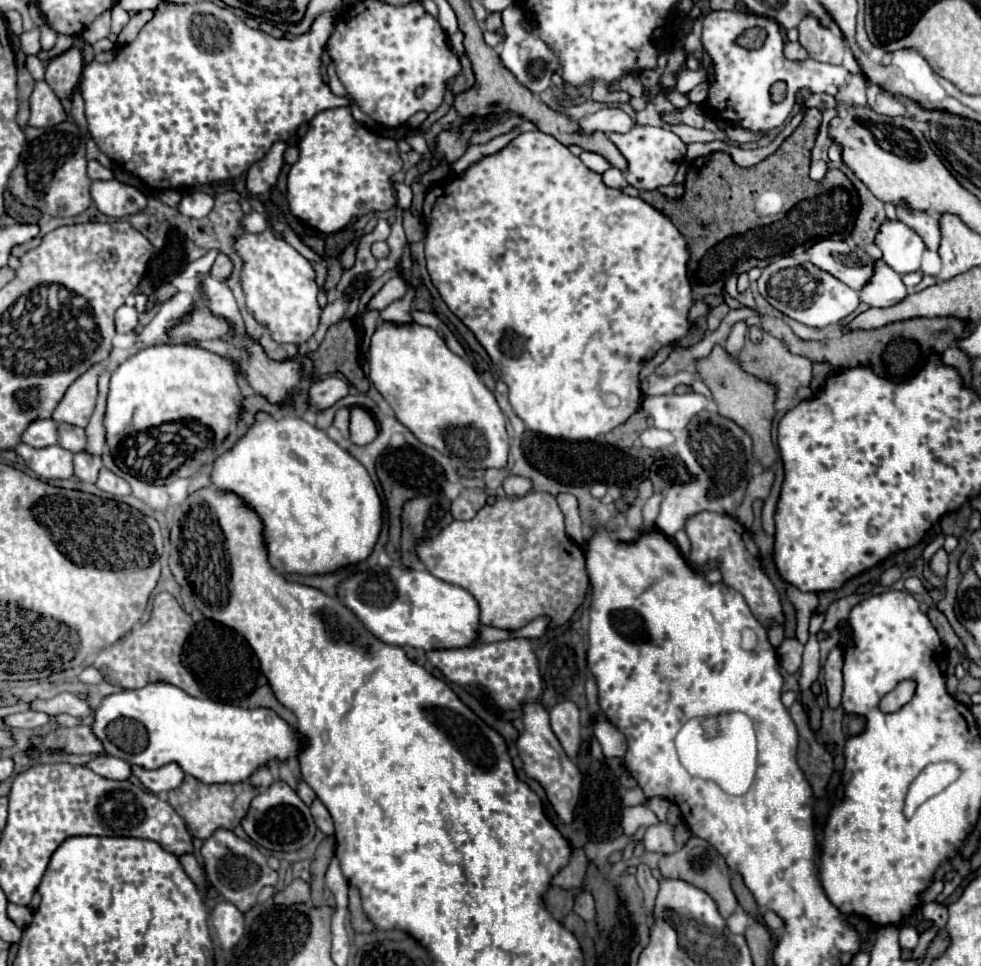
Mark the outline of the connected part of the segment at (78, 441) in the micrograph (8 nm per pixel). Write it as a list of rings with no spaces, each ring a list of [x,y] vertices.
[[[69,423],[59,425],[59,445],[77,453],[87,445],[87,433],[83,427],[69,427]]]

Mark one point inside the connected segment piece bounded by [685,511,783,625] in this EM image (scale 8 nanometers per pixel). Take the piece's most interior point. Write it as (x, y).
(714, 537)

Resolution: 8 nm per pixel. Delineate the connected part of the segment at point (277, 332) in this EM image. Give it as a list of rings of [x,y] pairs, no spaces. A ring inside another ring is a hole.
[[[271,229],[253,235],[245,233],[235,243],[237,253],[243,257],[241,285],[247,307],[255,319],[271,329],[273,339],[279,343],[305,343],[319,327],[321,307],[317,303],[317,283],[311,263],[299,255],[287,241],[277,239]]]

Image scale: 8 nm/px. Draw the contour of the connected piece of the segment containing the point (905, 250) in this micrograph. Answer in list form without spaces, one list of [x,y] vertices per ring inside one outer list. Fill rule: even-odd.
[[[883,221],[875,245],[881,249],[883,261],[899,275],[913,273],[921,267],[923,239],[903,221]]]

